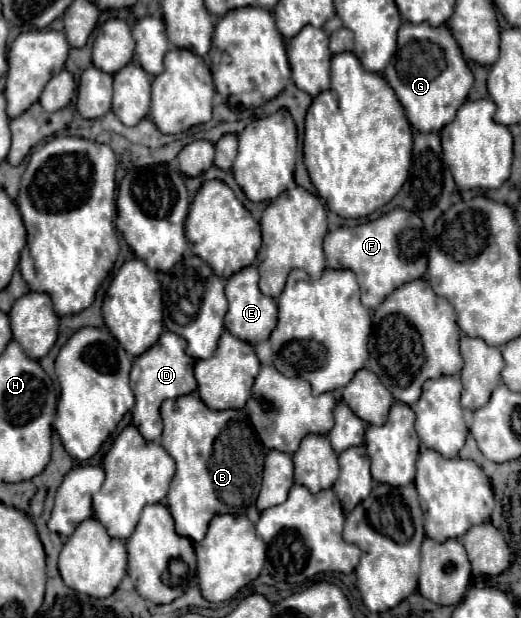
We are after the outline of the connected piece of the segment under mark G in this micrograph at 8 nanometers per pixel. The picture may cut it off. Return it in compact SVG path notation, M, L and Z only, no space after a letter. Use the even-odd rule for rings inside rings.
M401 25L397 35L397 53L389 61L383 75L387 83L395 89L395 95L399 97L401 105L405 107L411 127L421 133L443 129L443 125L447 125L447 121L455 117L459 105L463 105L473 85L473 73L469 71L457 41L451 37L451 31L445 25ZM453 91L455 101L451 97Z

